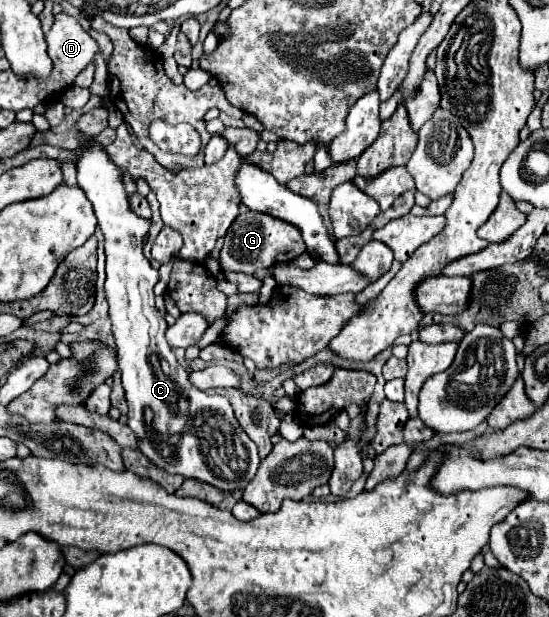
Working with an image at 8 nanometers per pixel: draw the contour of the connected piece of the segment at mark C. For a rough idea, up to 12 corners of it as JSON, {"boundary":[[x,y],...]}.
{"boundary":[[81,141],[77,181],[105,235],[105,295],[139,451],[223,493],[257,445],[193,387],[155,307],[149,223]]}

